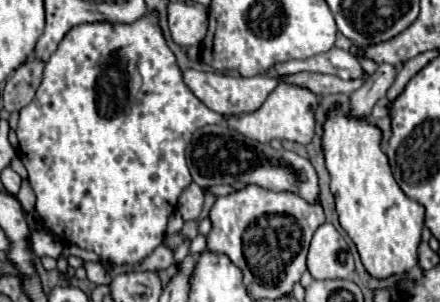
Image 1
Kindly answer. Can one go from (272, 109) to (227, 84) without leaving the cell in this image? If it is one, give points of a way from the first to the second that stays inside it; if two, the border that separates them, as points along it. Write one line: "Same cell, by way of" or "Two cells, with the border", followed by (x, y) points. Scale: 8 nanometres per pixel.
Two cells, with the border (226, 119), (231, 116), (251, 114), (251, 112), (259, 110), (269, 97), (269, 94), (282, 82)

